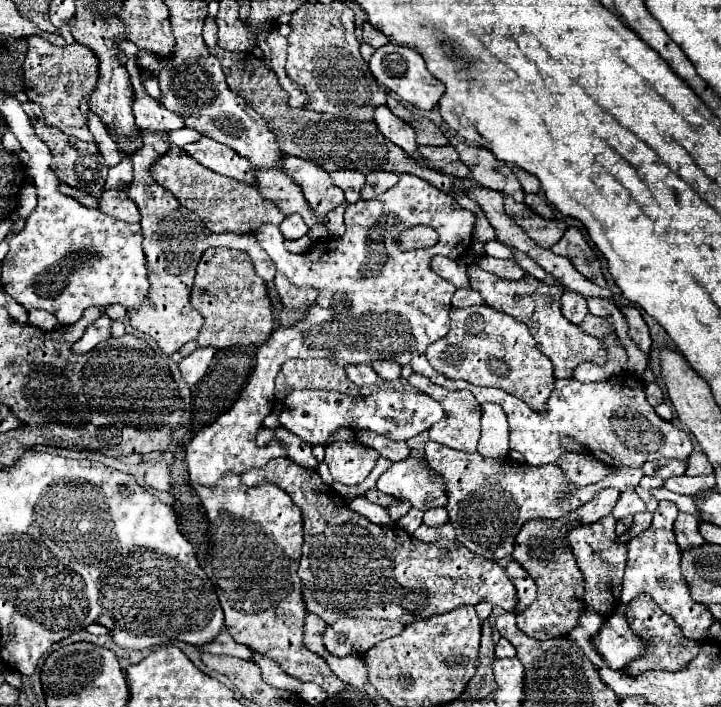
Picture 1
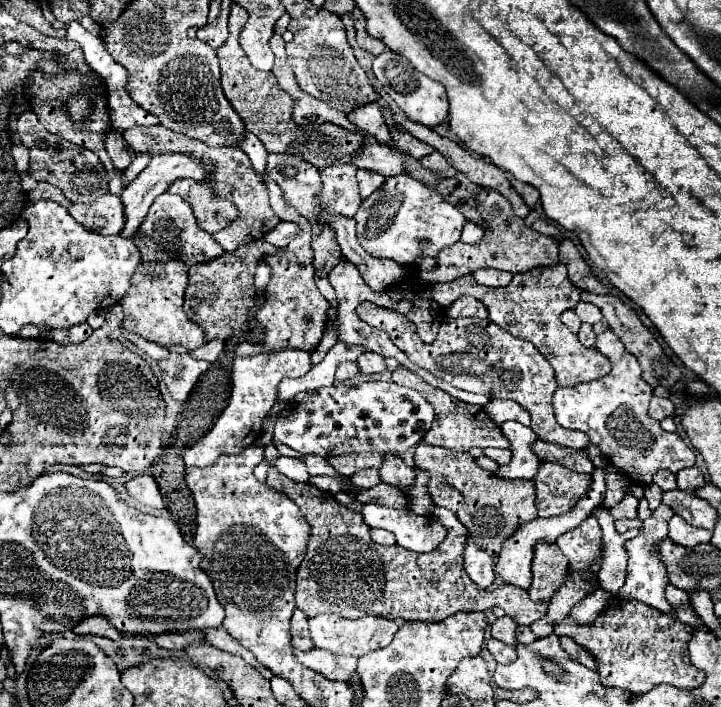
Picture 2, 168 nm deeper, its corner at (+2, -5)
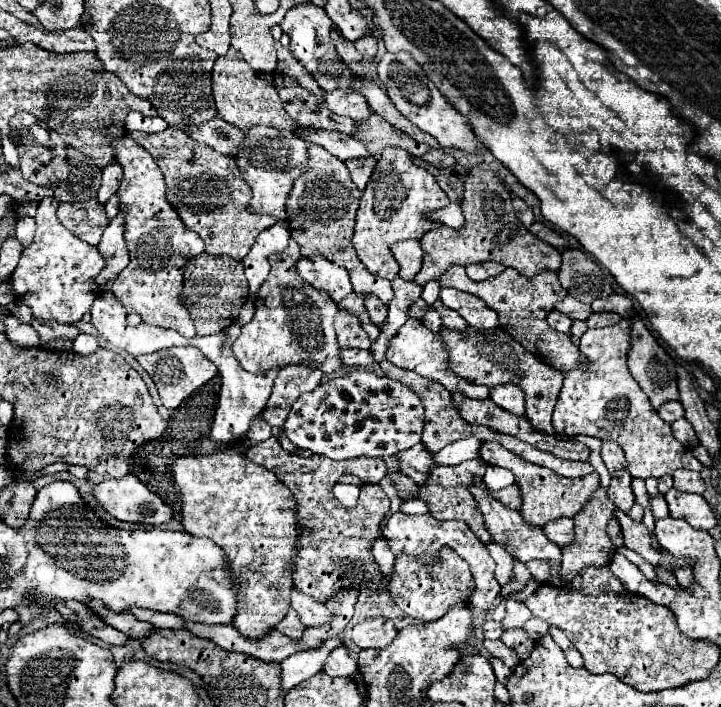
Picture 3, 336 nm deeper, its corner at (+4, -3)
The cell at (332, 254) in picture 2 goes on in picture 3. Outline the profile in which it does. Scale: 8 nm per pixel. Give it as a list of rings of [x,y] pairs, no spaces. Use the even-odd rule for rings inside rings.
[[[309,145],[309,163],[305,173],[293,183],[293,189],[287,197],[287,213],[289,213],[289,229],[291,237],[299,243],[301,255],[313,255],[321,253],[329,261],[337,263],[339,267],[347,269],[351,277],[351,285],[355,293],[373,293],[381,299],[381,303],[389,305],[393,299],[391,283],[371,275],[365,265],[357,259],[357,253],[351,245],[353,227],[355,227],[355,213],[359,207],[363,191],[357,189],[357,185],[351,181],[349,171],[343,161],[339,161],[335,155],[325,151],[323,147]]]

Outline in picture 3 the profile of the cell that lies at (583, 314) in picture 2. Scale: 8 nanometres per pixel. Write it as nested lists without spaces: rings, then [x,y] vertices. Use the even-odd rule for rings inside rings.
[[[567,295],[561,303],[557,303],[555,309],[561,311],[561,313],[565,313],[571,319],[587,319],[591,315],[591,305],[585,305],[585,303],[577,301],[571,295]]]

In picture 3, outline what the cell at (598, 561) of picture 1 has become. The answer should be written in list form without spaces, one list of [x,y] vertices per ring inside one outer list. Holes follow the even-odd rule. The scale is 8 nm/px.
[[[557,519],[553,523],[547,523],[543,531],[549,537],[549,541],[557,543],[559,547],[563,547],[565,543],[571,543],[571,537],[573,537],[573,519]]]

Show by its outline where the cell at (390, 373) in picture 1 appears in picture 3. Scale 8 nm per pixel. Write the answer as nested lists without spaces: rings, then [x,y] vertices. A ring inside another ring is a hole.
[[[341,349],[341,361],[343,365],[359,367],[359,365],[371,365],[373,357],[369,351],[361,351],[361,349]]]

